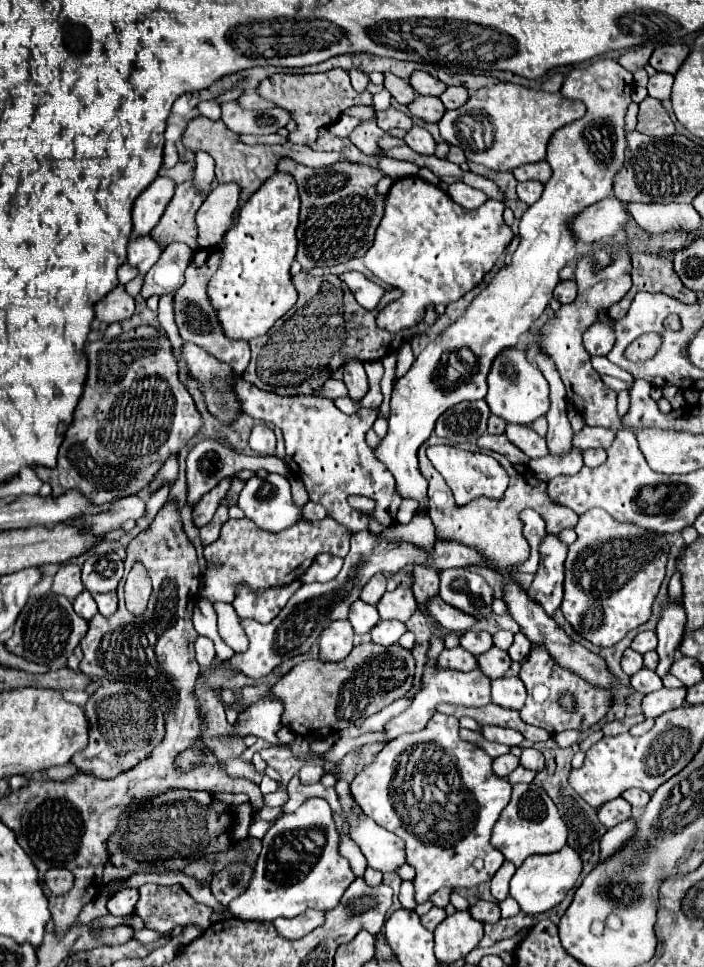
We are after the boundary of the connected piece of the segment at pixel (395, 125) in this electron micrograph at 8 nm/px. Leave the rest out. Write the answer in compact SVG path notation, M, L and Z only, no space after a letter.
M388 107L386 111L376 113L376 119L378 119L378 127L384 131L390 131L390 129L408 131L408 127L412 125L412 119L408 115L404 115L402 111L396 111L394 107Z

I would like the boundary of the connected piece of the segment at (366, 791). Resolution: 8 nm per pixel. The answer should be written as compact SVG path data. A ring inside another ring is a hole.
M436 713L432 715L432 719L428 721L428 725L424 727L424 731L416 731L416 733L406 733L406 735L400 735L398 739L392 739L376 757L370 765L366 765L352 781L350 789L352 789L352 795L356 797L358 805L362 807L362 811L366 815L370 815L376 823L380 823L382 827L386 827L388 831L392 831L394 835L398 835L400 839L404 839L406 843L406 863L412 865L416 869L416 877L414 877L414 897L416 897L416 903L426 903L430 899L432 893L436 893L438 889L442 887L450 887L450 889L460 889L460 887L472 887L472 885L480 885L480 883L486 883L494 877L494 873L500 869L500 865L504 863L504 855L494 849L490 845L490 833L492 833L492 827L494 823L498 821L502 809L508 805L510 801L510 793L512 793L512 785L506 781L506 779L500 779L492 773L492 757L478 745L474 743L468 743L468 741L462 741L460 735L460 725L458 725L458 719L452 717L452 715L442 715L442 713Z

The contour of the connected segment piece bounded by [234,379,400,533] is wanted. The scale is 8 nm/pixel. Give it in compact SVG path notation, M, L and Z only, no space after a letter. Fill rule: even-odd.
M234 379L234 391L242 399L242 409L254 419L274 423L284 437L286 457L284 463L288 469L300 477L306 485L310 501L326 507L328 515L350 527L352 533L366 531L370 517L390 525L396 521L400 507L400 493L392 473L380 463L374 451L366 445L364 435L374 425L378 411L360 407L354 415L344 415L332 399L326 397L282 397L276 393L262 391L244 379ZM350 495L364 495L376 501L376 507L370 513L362 513L348 505Z

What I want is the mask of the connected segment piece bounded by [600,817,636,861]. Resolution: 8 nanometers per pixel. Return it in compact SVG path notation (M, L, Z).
M628 819L626 823L620 823L612 829L606 831L606 835L602 837L602 853L600 853L600 861L610 857L612 853L616 853L634 833L634 825L636 825L636 819Z

